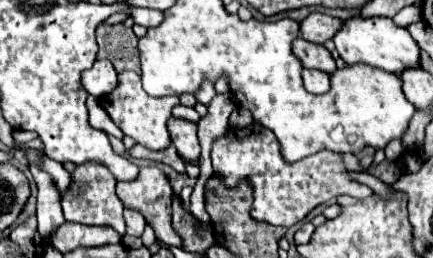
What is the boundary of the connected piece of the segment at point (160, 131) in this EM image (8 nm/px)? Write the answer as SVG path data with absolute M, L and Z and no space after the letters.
M124 70L118 74L118 86L104 96L104 100L100 98L98 104L104 104L104 110L108 112L108 116L112 118L112 122L130 138L134 138L138 144L150 148L150 150L164 150L170 146L170 134L166 128L168 118L172 116L172 108L176 104L180 104L178 96L164 96L164 98L152 98L144 92L142 88L142 80L140 74L132 72L132 70Z

